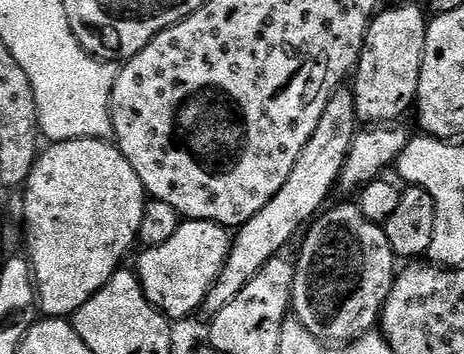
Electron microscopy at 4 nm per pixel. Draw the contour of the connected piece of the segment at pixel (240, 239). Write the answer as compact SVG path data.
M343 86L332 94L328 106L324 106L324 114L320 114L320 122L316 122L316 134L312 134L312 138L308 138L308 146L304 146L304 150L300 150L300 158L296 158L296 166L292 166L292 174L288 174L280 194L276 194L276 198L272 198L272 202L268 202L268 206L264 206L264 210L260 210L260 214L256 214L250 221L237 229L224 270L206 296L204 312L207 312L207 317L213 318L220 310L224 310L224 306L228 306L228 302L232 302L232 298L236 298L236 294L240 294L240 290L244 290L244 286L248 286L248 282L252 282L252 278L256 278L256 274L260 274L262 267L269 260L275 259L281 253L278 251L298 231L299 235L327 207L326 199L329 198L333 188L339 187L344 162L348 158L348 150L359 131L360 121L356 114L353 91L349 87Z

